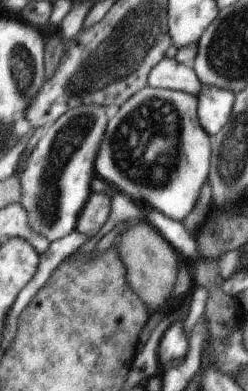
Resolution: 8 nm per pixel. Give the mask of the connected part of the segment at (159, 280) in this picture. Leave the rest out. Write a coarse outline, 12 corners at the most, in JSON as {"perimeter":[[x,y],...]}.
{"perimeter":[[146,222],[120,237],[128,283],[148,311],[165,305],[179,256]]}

